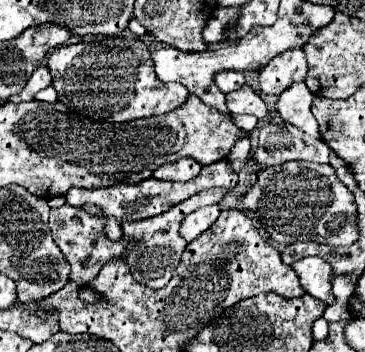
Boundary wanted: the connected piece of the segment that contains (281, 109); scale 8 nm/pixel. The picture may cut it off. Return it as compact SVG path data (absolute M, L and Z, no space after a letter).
M299 82L299 84L293 84L291 88L287 88L279 96L277 112L283 120L297 126L305 134L309 134L317 140L323 140L323 134L319 132L319 124L317 124L315 116L311 114L311 102L313 102L311 90L305 86L305 82Z

